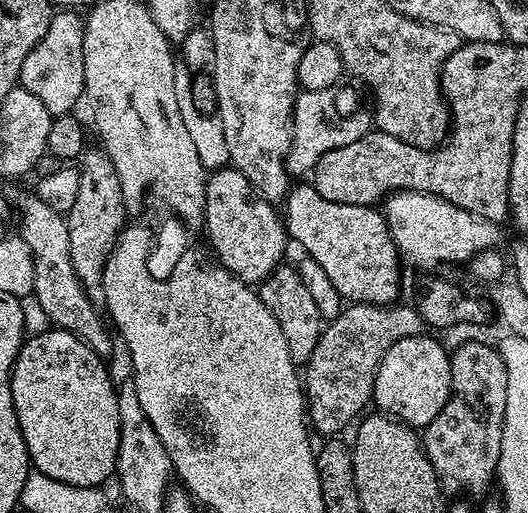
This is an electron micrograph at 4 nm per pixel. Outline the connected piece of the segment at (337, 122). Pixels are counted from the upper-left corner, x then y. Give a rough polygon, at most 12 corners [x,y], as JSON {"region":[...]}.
{"region":[[347,84],[296,97],[290,175],[310,173],[330,150],[372,129],[358,101],[339,110]]}

